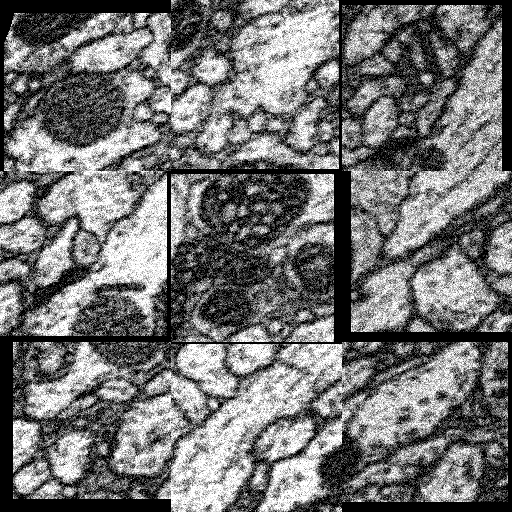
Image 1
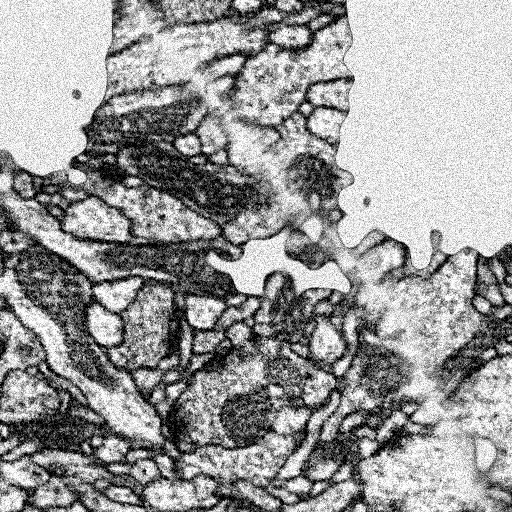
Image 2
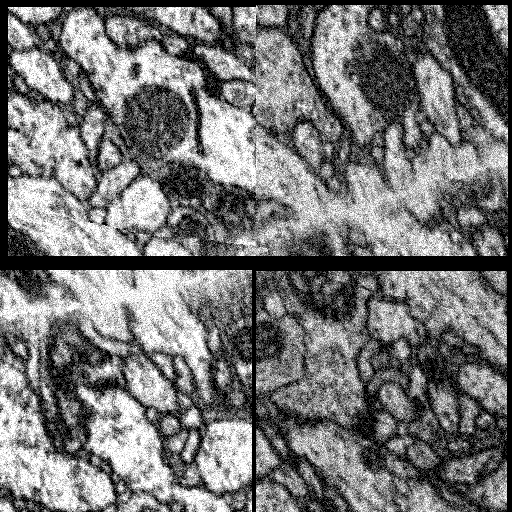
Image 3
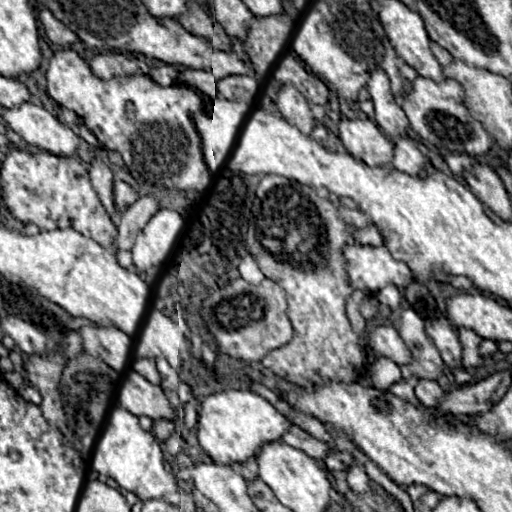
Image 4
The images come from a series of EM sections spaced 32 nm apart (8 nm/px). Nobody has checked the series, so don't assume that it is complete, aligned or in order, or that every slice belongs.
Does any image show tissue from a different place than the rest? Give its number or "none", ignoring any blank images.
2

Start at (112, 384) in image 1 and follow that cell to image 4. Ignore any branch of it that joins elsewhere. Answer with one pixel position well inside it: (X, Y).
(101, 177)

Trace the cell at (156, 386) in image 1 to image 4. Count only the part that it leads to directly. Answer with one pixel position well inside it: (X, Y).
(126, 194)

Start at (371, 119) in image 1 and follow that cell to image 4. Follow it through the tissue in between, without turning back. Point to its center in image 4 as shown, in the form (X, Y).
(384, 340)

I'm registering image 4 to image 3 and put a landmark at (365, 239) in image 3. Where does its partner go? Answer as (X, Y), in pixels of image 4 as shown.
(361, 204)

